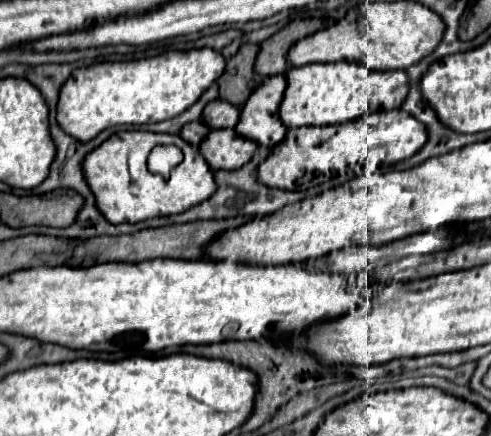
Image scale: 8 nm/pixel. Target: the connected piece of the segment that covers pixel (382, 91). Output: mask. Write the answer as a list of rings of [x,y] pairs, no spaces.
[[[333,62],[333,64],[307,64],[289,68],[287,90],[279,104],[281,122],[289,128],[295,126],[327,126],[361,118],[367,112],[399,108],[407,92],[405,72],[395,70],[371,70],[357,62]]]

